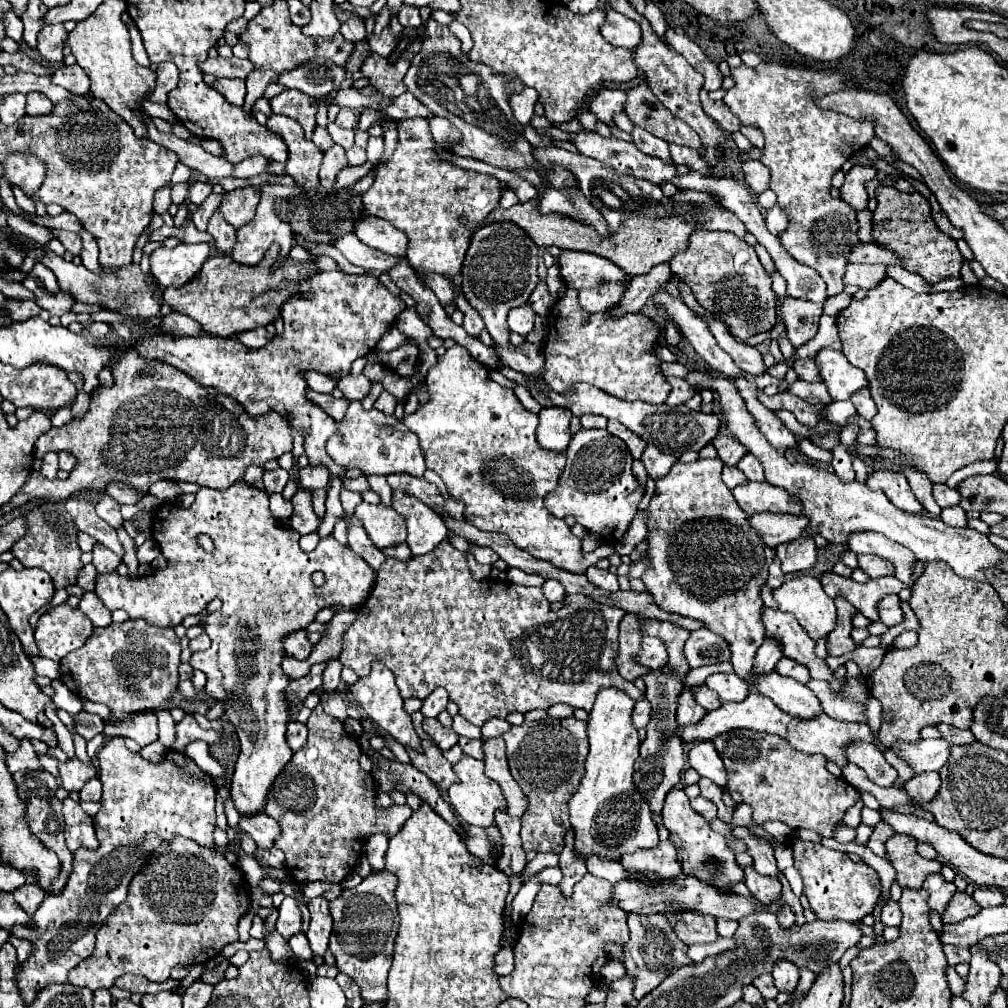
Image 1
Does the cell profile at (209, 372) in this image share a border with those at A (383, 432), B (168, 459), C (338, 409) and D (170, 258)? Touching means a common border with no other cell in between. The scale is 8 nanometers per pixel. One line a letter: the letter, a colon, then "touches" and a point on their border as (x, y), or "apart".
A: touches (328, 452)
B: touches (205, 386)
C: touches (320, 407)
D: apart

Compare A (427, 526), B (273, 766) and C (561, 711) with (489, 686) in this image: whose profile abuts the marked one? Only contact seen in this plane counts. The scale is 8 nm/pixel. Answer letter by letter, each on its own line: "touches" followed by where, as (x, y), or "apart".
A: touches (430, 551)
B: touches (369, 591)
C: touches (562, 702)

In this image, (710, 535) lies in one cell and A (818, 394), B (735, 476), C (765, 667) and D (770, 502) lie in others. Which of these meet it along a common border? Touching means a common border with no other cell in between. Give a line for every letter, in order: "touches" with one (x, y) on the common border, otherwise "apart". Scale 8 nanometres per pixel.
A: apart
B: touches (722, 478)
C: touches (754, 658)
D: touches (737, 503)

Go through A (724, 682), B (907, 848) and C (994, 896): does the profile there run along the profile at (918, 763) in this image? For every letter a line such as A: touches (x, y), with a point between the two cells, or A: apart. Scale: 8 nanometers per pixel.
A: apart
B: apart
C: apart

